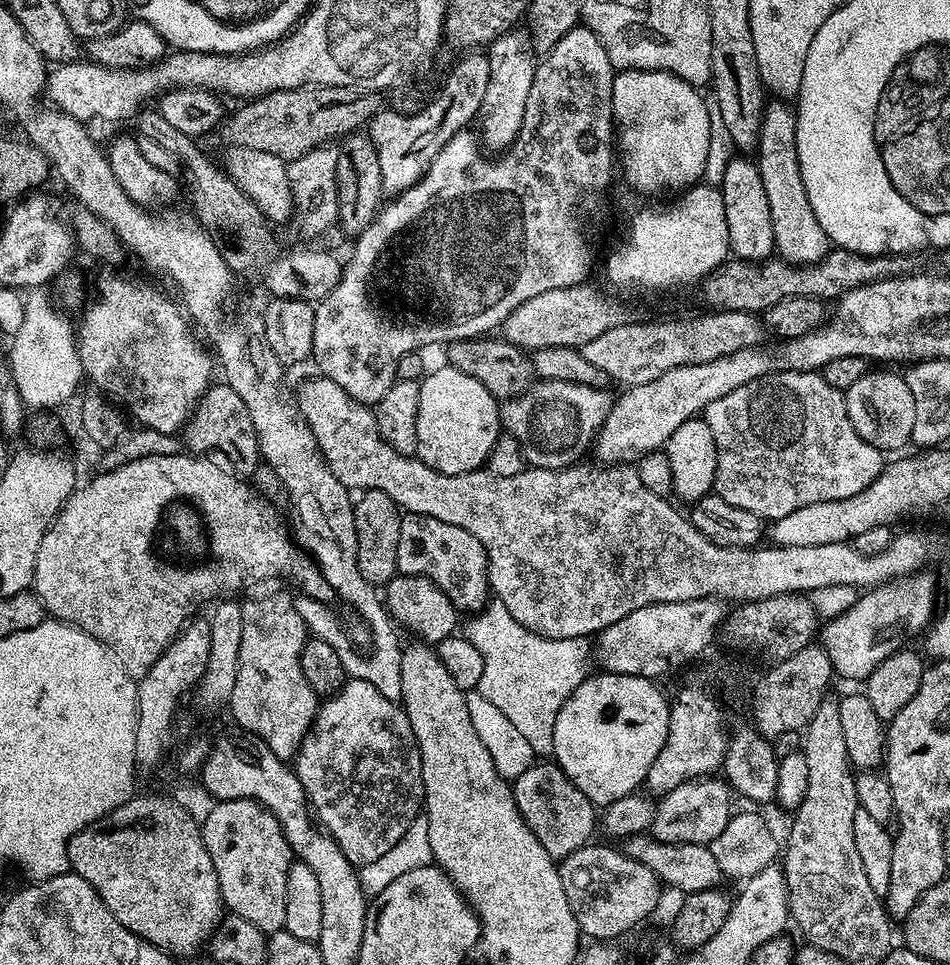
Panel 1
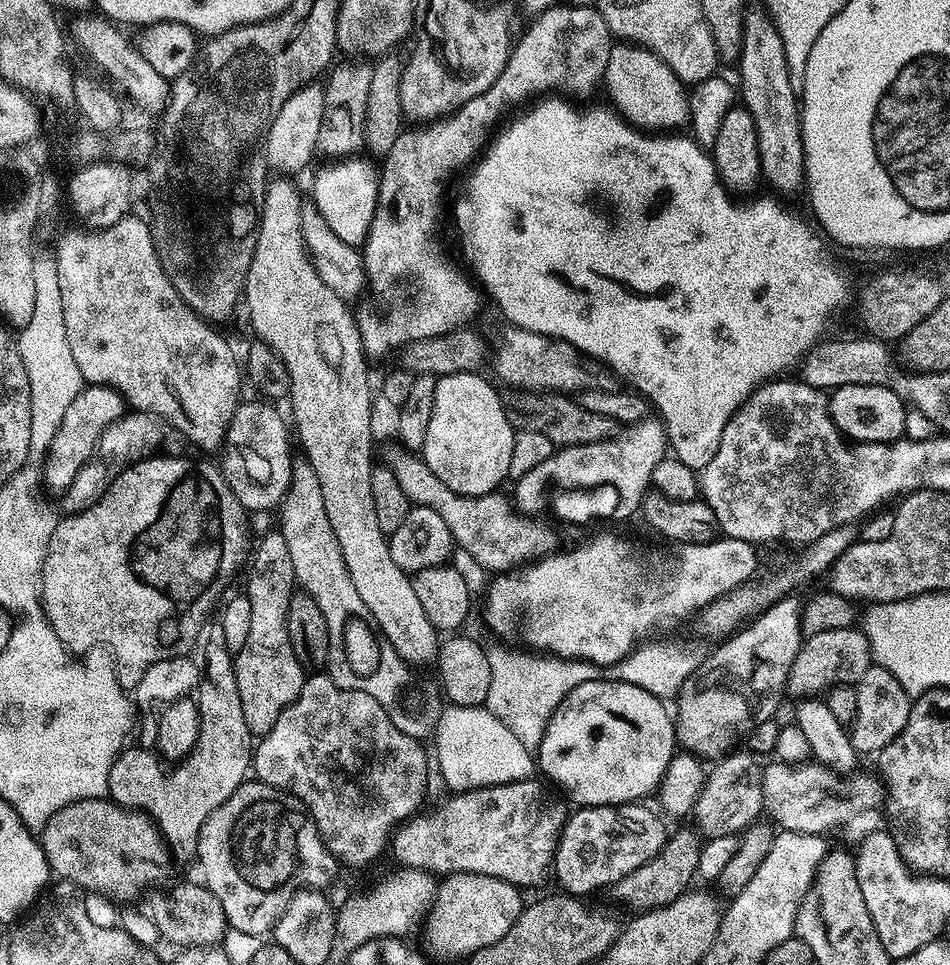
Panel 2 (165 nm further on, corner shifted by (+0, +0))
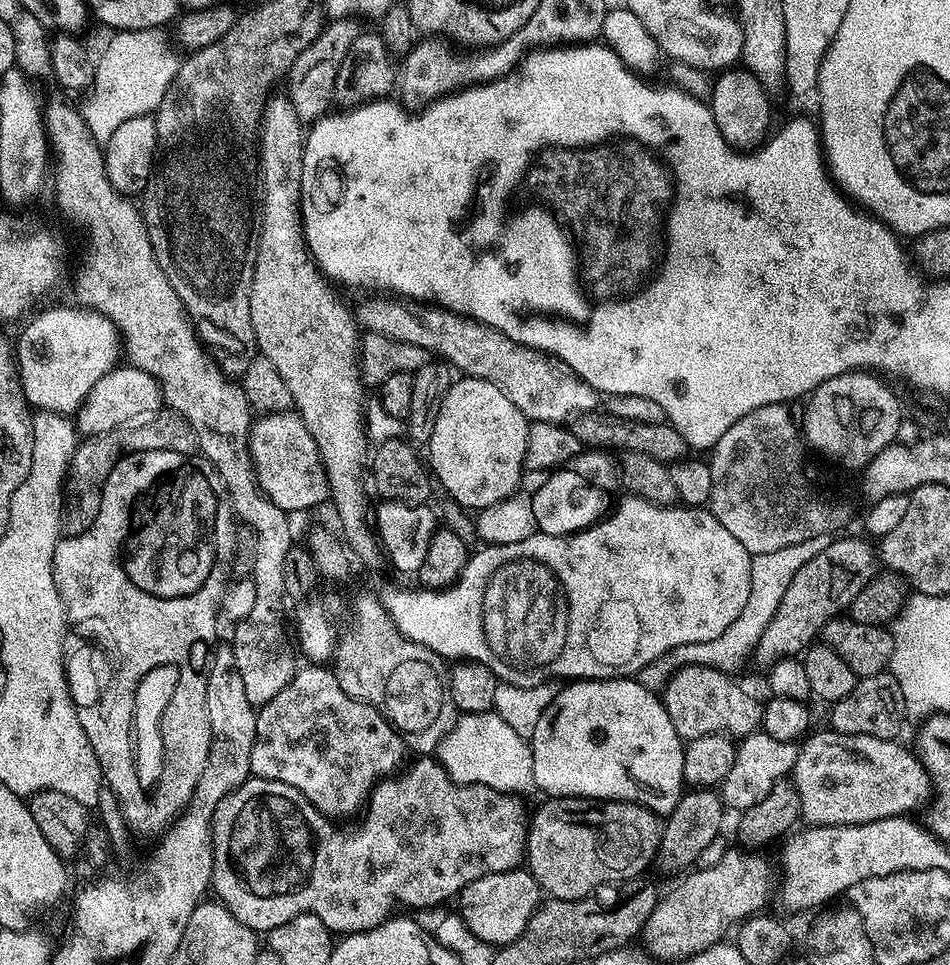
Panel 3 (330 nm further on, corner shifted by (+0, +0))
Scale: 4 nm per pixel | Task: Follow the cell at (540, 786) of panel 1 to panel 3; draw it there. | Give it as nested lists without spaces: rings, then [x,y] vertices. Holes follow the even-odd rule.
[[[424,754],[409,766],[408,769],[405,767],[403,770],[397,771],[395,774],[384,778],[376,784],[370,793],[370,799],[367,801],[366,809],[368,808],[368,813],[357,822],[353,828],[343,828],[343,823],[337,822],[335,819],[329,818],[323,812],[319,812],[316,807],[313,806],[311,802],[308,801],[302,794],[298,794],[298,790],[294,790],[290,786],[286,786],[282,782],[277,780],[267,780],[261,776],[252,776],[243,784],[234,789],[230,794],[226,794],[226,798],[222,798],[222,802],[218,802],[218,806],[214,810],[214,818],[212,819],[212,882],[210,885],[211,891],[214,893],[216,891],[215,897],[224,904],[230,911],[233,912],[234,917],[238,922],[244,924],[248,928],[252,928],[257,934],[267,934],[272,931],[272,929],[282,926],[286,922],[290,922],[290,918],[298,918],[298,914],[314,914],[318,918],[322,918],[322,922],[328,927],[328,930],[332,934],[347,934],[349,932],[369,932],[374,926],[378,926],[382,922],[393,919],[394,913],[397,910],[408,910],[404,908],[416,908],[416,910],[423,910],[428,908],[435,908],[437,906],[447,905],[447,900],[451,898],[459,897],[461,890],[463,890],[466,885],[470,882],[474,882],[478,878],[482,878],[486,874],[498,874],[499,872],[505,872],[511,868],[517,867],[525,859],[526,856],[526,841],[528,839],[528,829],[526,827],[526,812],[520,809],[520,804],[513,795],[505,794],[503,792],[495,792],[493,788],[487,788],[481,784],[457,784],[455,780],[448,777],[448,771],[440,765],[439,759],[433,758],[431,755]]]

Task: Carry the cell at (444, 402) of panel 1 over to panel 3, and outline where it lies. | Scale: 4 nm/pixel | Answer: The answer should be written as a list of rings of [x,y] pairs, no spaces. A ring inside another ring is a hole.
[[[464,376],[457,379],[446,394],[446,398],[442,398],[442,410],[438,410],[438,422],[434,422],[434,434],[430,434],[426,445],[426,460],[430,465],[431,475],[434,477],[435,483],[445,488],[443,490],[446,496],[454,499],[467,510],[479,510],[481,508],[489,508],[495,504],[501,504],[506,497],[511,496],[520,486],[520,478],[524,475],[524,459],[526,458],[526,434],[530,421],[522,414],[522,410],[518,410],[518,406],[514,406],[514,402],[510,402],[510,398],[506,398],[506,394],[502,394],[502,390],[498,386],[494,386],[485,380],[479,380],[473,376]]]

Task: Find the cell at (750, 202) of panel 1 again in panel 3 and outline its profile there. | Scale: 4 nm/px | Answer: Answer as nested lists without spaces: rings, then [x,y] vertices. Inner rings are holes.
[[[743,66],[721,71],[713,79],[710,107],[714,122],[718,130],[722,130],[722,138],[726,138],[729,146],[737,150],[751,150],[764,143],[773,127],[772,104],[768,101],[768,96],[769,89],[764,88],[756,75]]]

